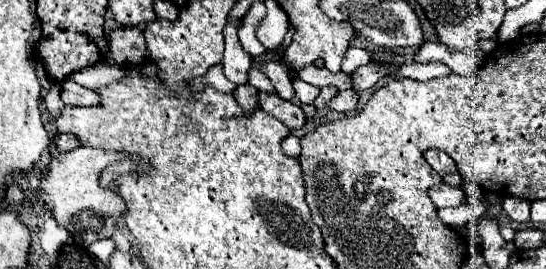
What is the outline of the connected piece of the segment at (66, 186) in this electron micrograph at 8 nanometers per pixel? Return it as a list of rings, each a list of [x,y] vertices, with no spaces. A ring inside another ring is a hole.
[[[77,147],[73,151],[67,151],[61,157],[51,159],[47,177],[39,179],[39,199],[45,203],[45,207],[51,213],[81,213],[81,241],[83,243],[95,243],[99,239],[107,239],[113,235],[113,227],[117,223],[117,213],[125,213],[123,199],[111,191],[103,189],[97,181],[103,167],[109,163],[115,163],[123,155],[115,151],[101,151],[101,149],[89,149],[89,147]]]

